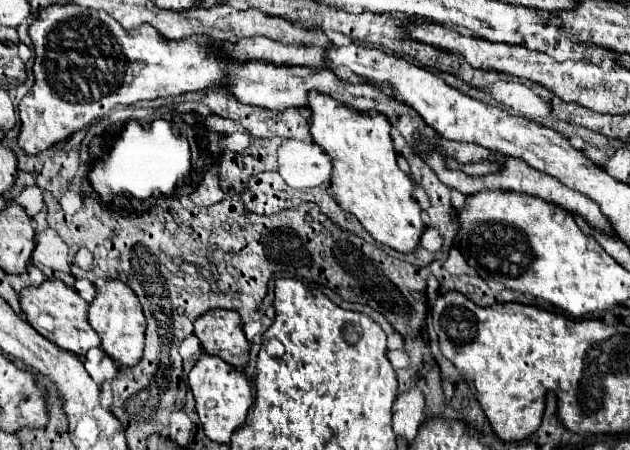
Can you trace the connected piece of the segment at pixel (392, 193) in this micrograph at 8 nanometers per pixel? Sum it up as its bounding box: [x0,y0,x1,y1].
[308,91,422,253]

